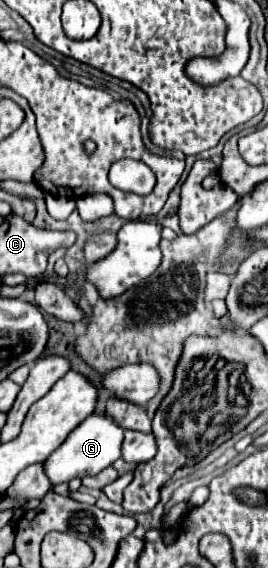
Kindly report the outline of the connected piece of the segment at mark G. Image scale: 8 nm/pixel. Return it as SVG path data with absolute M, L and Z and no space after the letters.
M91 414L85 418L81 426L77 426L67 440L43 462L45 474L51 480L51 484L63 484L73 478L85 478L85 476L95 476L103 468L111 466L117 458L121 458L121 442L123 442L123 428L115 424L113 418L107 418L105 414L97 416Z

